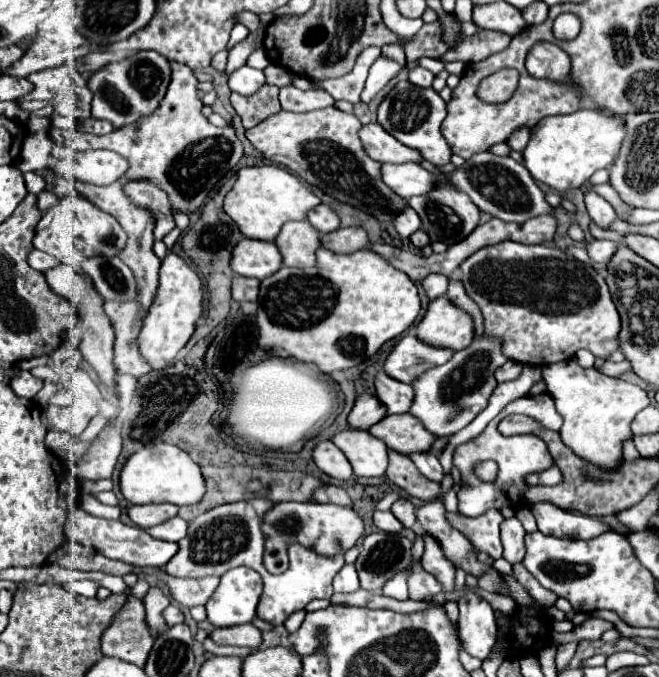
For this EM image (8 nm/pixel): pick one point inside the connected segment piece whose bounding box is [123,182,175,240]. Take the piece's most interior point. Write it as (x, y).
(147, 194)

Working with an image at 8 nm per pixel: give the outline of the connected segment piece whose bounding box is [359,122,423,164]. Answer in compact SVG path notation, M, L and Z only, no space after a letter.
M377 122L363 126L359 136L361 136L361 142L363 142L367 154L377 162L391 162L391 164L423 162L423 156L419 154L419 150L411 150L411 148L403 146L389 132L385 132Z

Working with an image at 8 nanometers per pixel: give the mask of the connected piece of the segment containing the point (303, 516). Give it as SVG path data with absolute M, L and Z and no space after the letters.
M279 502L267 512L263 532L267 534L263 564L271 574L283 574L289 567L288 547L291 542L301 542L303 546L315 548L323 556L343 554L363 536L363 520L349 506L317 504L317 502Z

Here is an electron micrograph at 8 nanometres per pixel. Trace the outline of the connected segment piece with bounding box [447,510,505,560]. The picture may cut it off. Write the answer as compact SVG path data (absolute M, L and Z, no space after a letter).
M489 510L483 516L467 518L459 512L447 512L447 520L451 520L451 526L455 526L479 552L487 552L493 560L501 558L501 542L499 542L499 526L505 520L501 512Z

